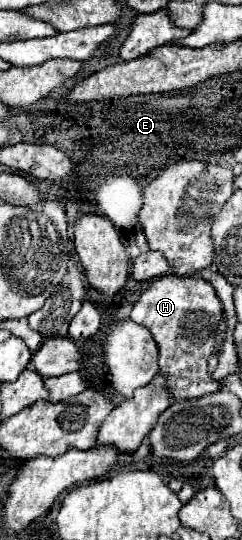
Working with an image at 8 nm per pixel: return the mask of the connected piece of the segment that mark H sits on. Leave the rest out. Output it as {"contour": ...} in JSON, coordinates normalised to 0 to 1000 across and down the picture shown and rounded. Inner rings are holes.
{"contour":[[[674,509],[632,517],[550,565],[541,591],[632,617],[657,643],[657,680],[723,739],[814,739],[905,724],[913,709],[855,691],[855,661],[888,650],[888,602],[905,602],[913,576],[921,565],[872,524],[798,509]]]}

